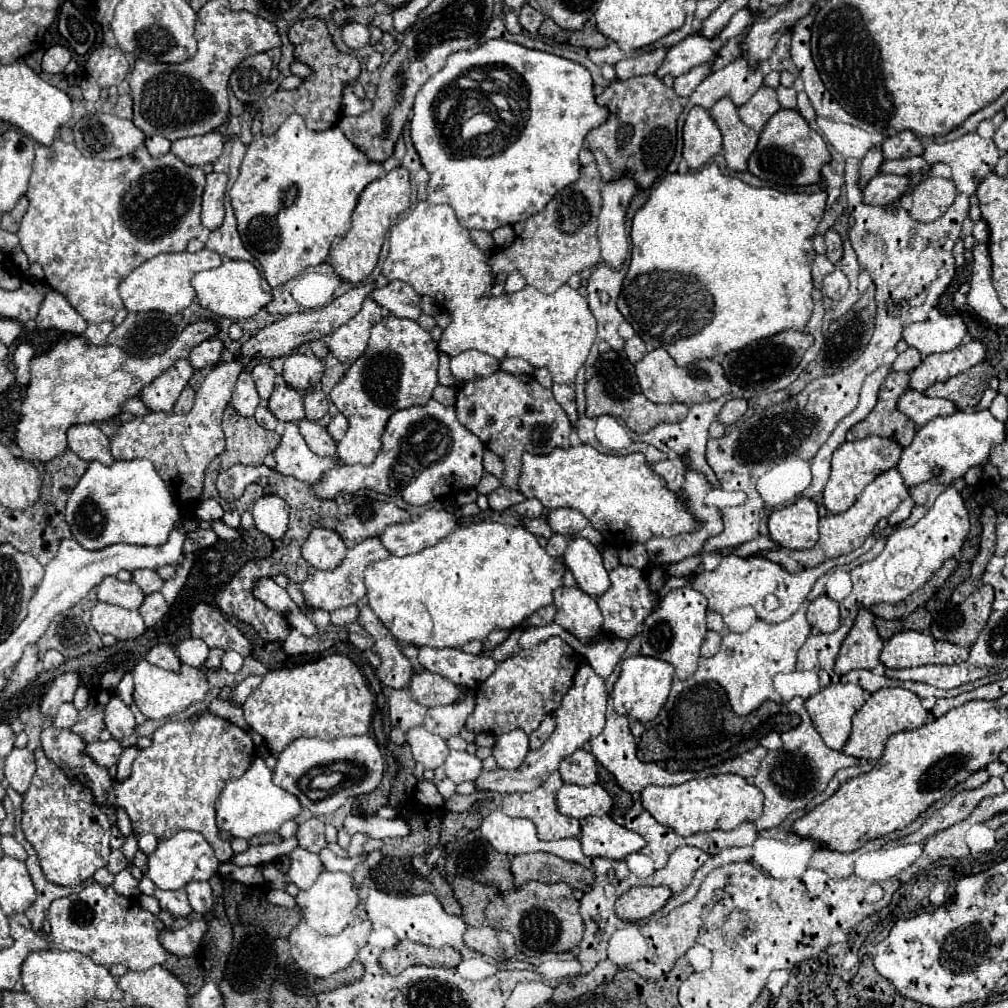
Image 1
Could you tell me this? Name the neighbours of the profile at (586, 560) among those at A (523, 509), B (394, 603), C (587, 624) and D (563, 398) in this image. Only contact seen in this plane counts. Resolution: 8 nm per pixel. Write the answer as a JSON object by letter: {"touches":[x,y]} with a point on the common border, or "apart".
{"A":"apart","B":{"touches":[564,562]},"C":{"touches":[586,593]},"D":"apart"}

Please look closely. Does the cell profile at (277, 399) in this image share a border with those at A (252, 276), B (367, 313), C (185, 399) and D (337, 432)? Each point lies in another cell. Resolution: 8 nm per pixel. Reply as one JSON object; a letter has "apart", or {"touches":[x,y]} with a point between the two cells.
{"A":"apart","B":"apart","C":"apart","D":"apart"}

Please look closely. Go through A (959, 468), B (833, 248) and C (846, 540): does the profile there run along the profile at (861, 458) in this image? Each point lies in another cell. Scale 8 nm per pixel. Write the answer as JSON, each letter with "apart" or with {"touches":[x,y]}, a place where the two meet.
{"A":{"touches":[900,457]},"B":"apart","C":{"touches":[862,490]}}

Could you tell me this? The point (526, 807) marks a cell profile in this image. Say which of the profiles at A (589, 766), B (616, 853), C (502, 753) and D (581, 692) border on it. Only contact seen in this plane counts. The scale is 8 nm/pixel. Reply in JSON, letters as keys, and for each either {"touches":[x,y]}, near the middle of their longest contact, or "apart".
{"A":{"touches":[561,777]},"B":{"touches":[580,829]},"C":"apart","D":{"touches":[532,790]}}

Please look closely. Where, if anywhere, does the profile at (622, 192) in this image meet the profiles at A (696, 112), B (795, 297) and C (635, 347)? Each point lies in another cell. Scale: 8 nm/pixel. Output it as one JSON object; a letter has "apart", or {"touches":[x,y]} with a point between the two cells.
{"A":"apart","B":{"touches":[630,242]},"C":"apart"}

